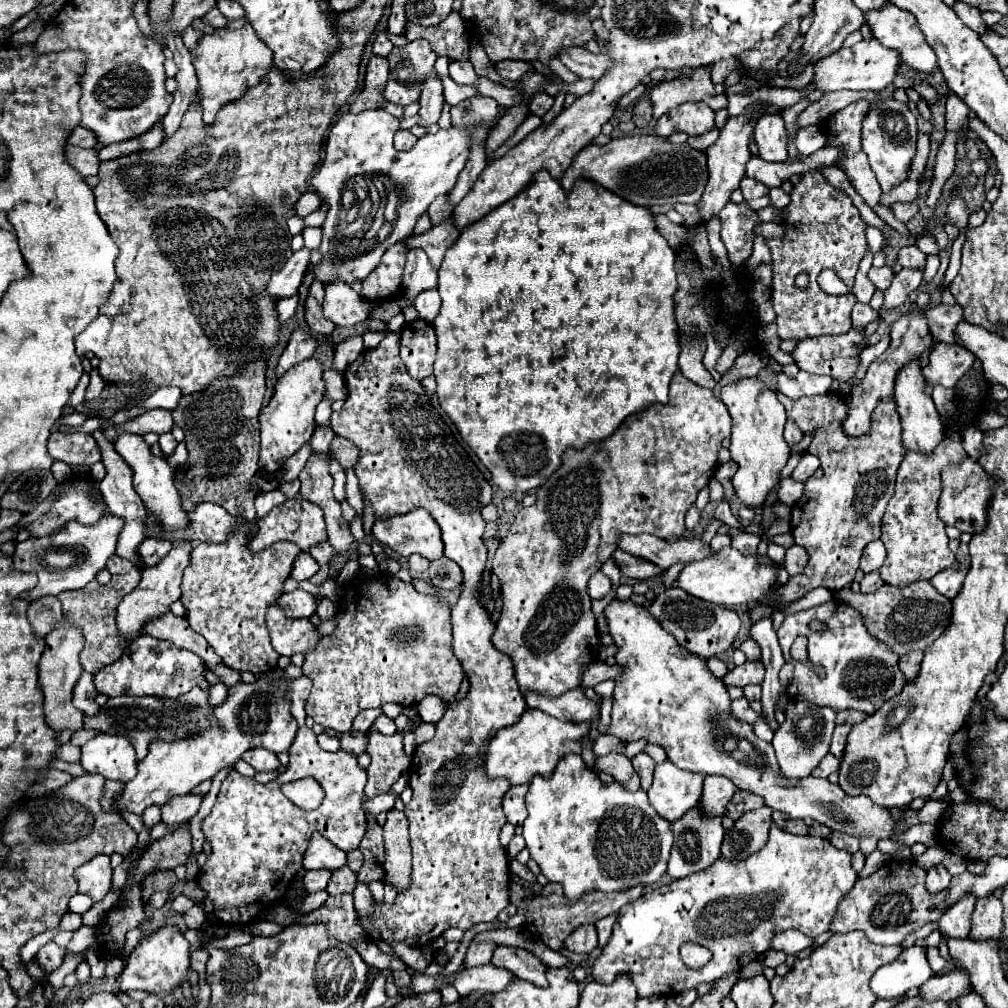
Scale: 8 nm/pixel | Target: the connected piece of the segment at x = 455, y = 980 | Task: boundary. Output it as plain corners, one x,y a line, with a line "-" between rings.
483,964
483,966
467,968
463,972
455,972
455,974
447,976
441,982
441,986
447,984
447,982
451,982
461,996
471,994
471,992
495,994
495,992
505,990
513,980
517,980
517,978
509,970
497,968
497,966
491,966
491,964

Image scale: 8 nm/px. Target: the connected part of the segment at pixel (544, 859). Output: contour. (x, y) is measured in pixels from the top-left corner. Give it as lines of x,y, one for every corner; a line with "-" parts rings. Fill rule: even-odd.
577,754
559,760
549,778
535,776
531,780
527,810
529,816
523,824
527,850
547,880
563,886
569,900
579,900
587,892
623,892
633,886
653,886
667,870
669,850
673,844
671,824
657,816
643,790
627,792
619,782
603,784

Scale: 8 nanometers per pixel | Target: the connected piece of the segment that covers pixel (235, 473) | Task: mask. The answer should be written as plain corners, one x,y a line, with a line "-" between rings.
259,358
257,362
253,360
247,364
245,372
233,378
219,378
215,380
209,388
183,396
173,410
173,420
175,426
179,426
185,432
185,446
189,452
187,462
175,470
175,486
181,494
181,502
185,510
195,510
197,504
201,502
213,502
229,510
229,514
241,516
245,520
255,520
255,498
257,490
251,484
251,478
259,470
259,410
263,406
263,396
265,396
265,362

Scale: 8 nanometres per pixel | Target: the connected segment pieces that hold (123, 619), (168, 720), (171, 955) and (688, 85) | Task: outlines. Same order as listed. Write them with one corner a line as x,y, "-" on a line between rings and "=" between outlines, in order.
175,542
173,548
167,552
167,556
163,558
163,562
159,562
153,568
145,568
143,570
143,578
139,582
139,586
125,596
125,600
119,604
117,608
117,626
121,630
121,634
127,640
133,640
141,634
141,628
151,620
157,618
165,612
169,612
169,606
179,600
181,596
181,578
183,578
183,570
189,566
191,562
191,550
193,544
191,542
=
193,688
191,692
179,696
177,700
165,700
165,698
109,698
105,706
101,706
97,716
85,718
83,728
85,730
97,730
97,732
107,732
107,734
117,734
125,738
133,738
133,746
137,752
137,758
147,756
147,746
161,738
161,740
177,740
185,738
189,734
199,732
205,726
213,726
213,708
207,704
209,692
203,688
=
163,926
151,938
139,942
131,952
127,966
121,974
121,990
145,990
149,994
157,994
165,998
173,994
175,988
183,988
189,984
189,970
191,970
191,950
189,942
175,926
=
697,68
691,78
677,76
673,80
663,80
663,82
655,84
649,92
649,100
653,104
655,120
659,116
663,116
667,110
679,106
681,102
705,102
713,110
727,106
725,94
715,92
709,72
705,68

